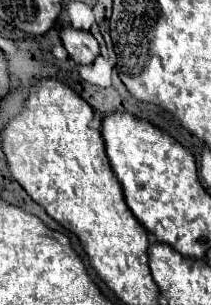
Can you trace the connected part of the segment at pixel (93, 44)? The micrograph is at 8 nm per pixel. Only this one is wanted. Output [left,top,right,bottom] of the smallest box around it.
[61,27,99,65]

